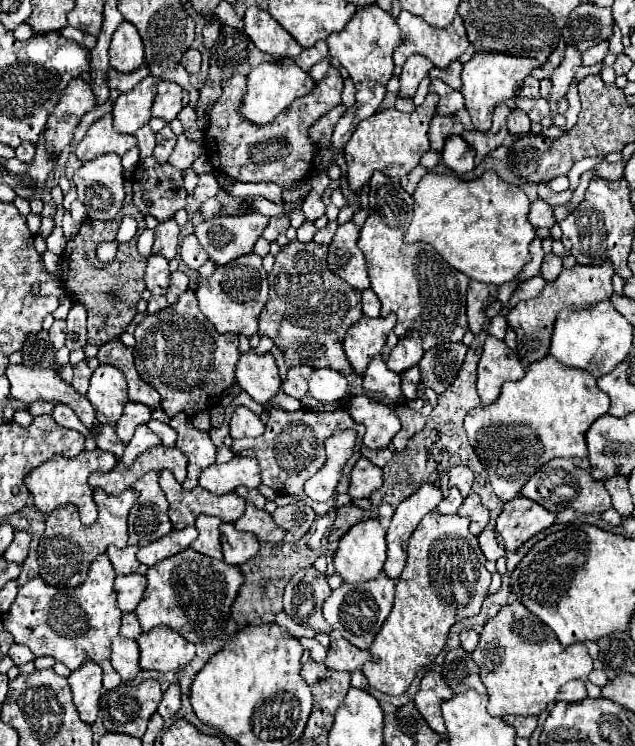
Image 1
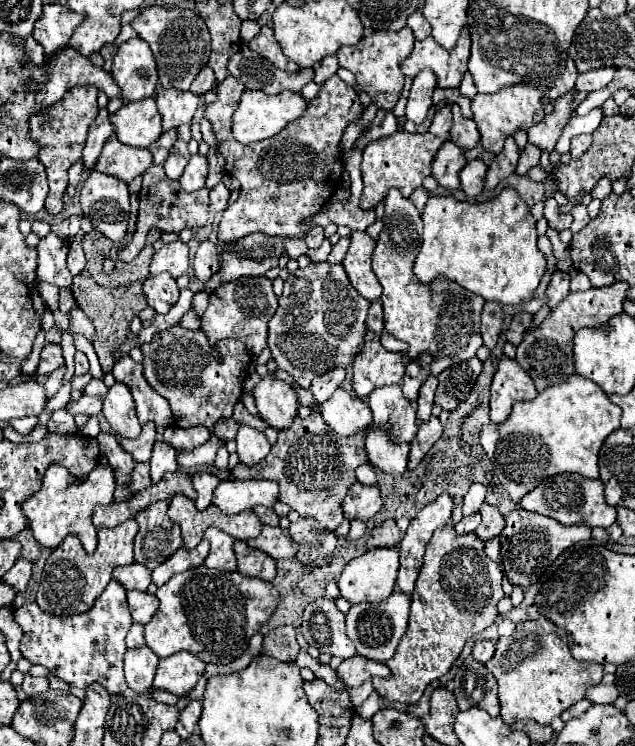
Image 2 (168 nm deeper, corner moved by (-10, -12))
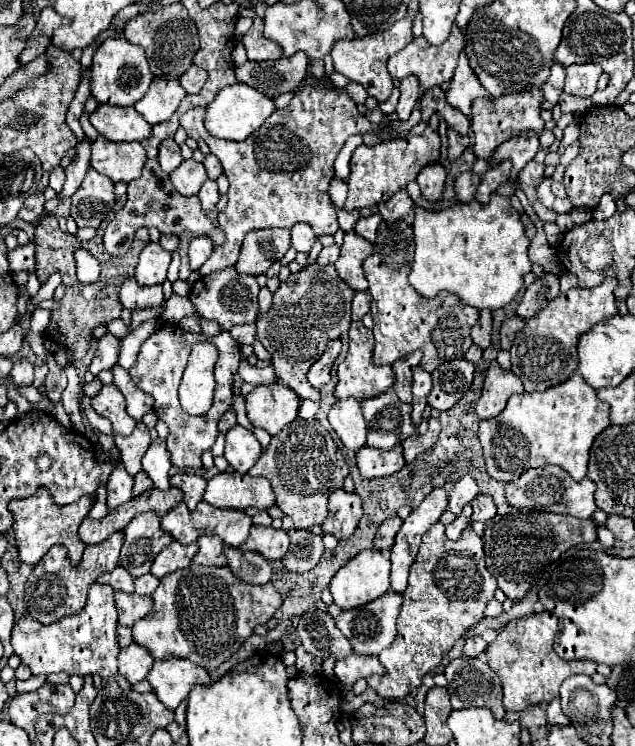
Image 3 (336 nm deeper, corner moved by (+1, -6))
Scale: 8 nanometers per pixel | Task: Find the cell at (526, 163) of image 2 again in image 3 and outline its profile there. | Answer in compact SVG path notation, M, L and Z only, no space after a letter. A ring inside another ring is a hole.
M534 160L528 164L528 168L524 168L520 172L520 182L526 184L526 186L534 186L536 188L542 180L544 180L544 166L536 164Z

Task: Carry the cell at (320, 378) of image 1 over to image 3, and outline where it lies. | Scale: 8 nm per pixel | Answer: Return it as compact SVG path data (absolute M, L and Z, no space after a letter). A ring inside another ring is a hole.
M354 398L338 400L328 412L328 422L332 430L338 434L344 448L358 452L366 444L366 426L362 418L362 408L360 402L356 402Z

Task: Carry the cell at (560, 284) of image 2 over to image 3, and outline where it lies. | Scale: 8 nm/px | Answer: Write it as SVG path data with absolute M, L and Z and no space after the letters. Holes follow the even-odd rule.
M542 274L536 278L524 292L522 302L516 308L516 314L524 320L534 318L542 308L548 306L550 300L554 300L560 294L560 280L554 274Z

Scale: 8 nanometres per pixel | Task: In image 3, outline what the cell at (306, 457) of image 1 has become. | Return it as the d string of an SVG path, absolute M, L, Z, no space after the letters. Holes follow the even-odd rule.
M296 418L272 438L248 474L266 476L272 482L276 506L294 520L294 528L308 528L324 522L328 514L328 496L342 488L344 476L348 476L348 464L344 462L332 434L318 420Z

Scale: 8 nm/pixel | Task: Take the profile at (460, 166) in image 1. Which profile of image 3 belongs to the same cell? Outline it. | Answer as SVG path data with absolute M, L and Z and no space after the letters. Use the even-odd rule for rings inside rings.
M464 172L464 174L460 174L460 176L456 178L456 182L454 182L456 198L458 198L460 202L472 202L480 180L482 180L482 178L480 178L478 174L474 174L474 172Z

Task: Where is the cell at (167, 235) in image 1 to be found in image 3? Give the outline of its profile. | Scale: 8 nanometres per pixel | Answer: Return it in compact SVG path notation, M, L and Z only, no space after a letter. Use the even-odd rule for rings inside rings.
M150 242L142 252L136 266L136 282L140 286L154 286L166 282L166 272L172 262L172 254L166 252L160 244Z

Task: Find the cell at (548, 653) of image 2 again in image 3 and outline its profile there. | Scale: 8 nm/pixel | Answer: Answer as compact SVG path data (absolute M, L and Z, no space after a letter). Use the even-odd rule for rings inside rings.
M550 612L532 614L528 618L512 620L488 646L488 664L500 676L504 688L504 706L506 710L524 710L530 704L544 702L548 704L558 696L560 684L572 674L594 674L594 662L566 662L562 660L554 648L554 636L558 630L558 618Z

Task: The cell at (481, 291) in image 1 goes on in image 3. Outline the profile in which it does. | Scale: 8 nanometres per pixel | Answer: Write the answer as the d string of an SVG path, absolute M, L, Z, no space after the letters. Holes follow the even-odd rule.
M480 310L480 320L470 330L470 336L472 336L472 340L478 348L486 350L490 346L490 334L492 334L492 312L490 310Z

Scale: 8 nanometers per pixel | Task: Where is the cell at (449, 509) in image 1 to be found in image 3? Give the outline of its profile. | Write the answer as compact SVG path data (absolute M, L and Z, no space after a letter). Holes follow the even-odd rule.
M468 504L468 506L464 506L462 514L460 514L450 526L446 526L446 536L448 536L450 540L458 540L460 534L462 534L462 530L464 530L466 526L470 526L470 516L472 516L472 506Z

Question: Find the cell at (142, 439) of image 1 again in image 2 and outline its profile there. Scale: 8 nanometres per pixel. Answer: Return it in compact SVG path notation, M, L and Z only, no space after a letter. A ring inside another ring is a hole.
M155 442L149 464L151 464L151 480L157 482L159 476L163 476L165 472L177 470L177 452L167 442Z

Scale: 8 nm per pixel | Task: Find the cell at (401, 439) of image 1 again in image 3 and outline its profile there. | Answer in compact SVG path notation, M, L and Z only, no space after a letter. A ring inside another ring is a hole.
M430 418L428 420L428 432L422 434L422 436L412 436L412 438L406 438L402 442L402 448L404 448L404 458L406 462L414 462L414 458L426 450L430 450L436 440L438 440L438 434L440 434L440 422L436 418Z

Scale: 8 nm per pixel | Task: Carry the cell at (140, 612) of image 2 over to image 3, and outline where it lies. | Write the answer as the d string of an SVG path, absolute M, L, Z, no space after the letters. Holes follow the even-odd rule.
M116 592L116 608L118 608L118 624L132 626L140 618L144 618L152 610L152 598L150 596L138 596L138 594L124 594Z

